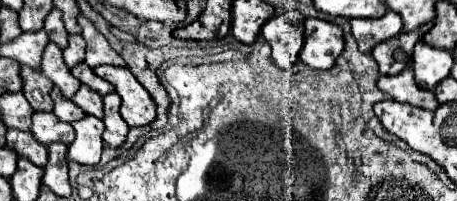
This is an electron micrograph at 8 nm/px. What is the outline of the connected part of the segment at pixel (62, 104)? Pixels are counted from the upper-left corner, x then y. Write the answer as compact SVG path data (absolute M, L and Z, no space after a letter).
M52 89L50 93L52 101L54 101L54 115L60 119L60 121L66 121L66 123L72 123L72 121L78 121L80 117L84 117L84 111L74 105L70 99L62 97L62 93L58 89Z

